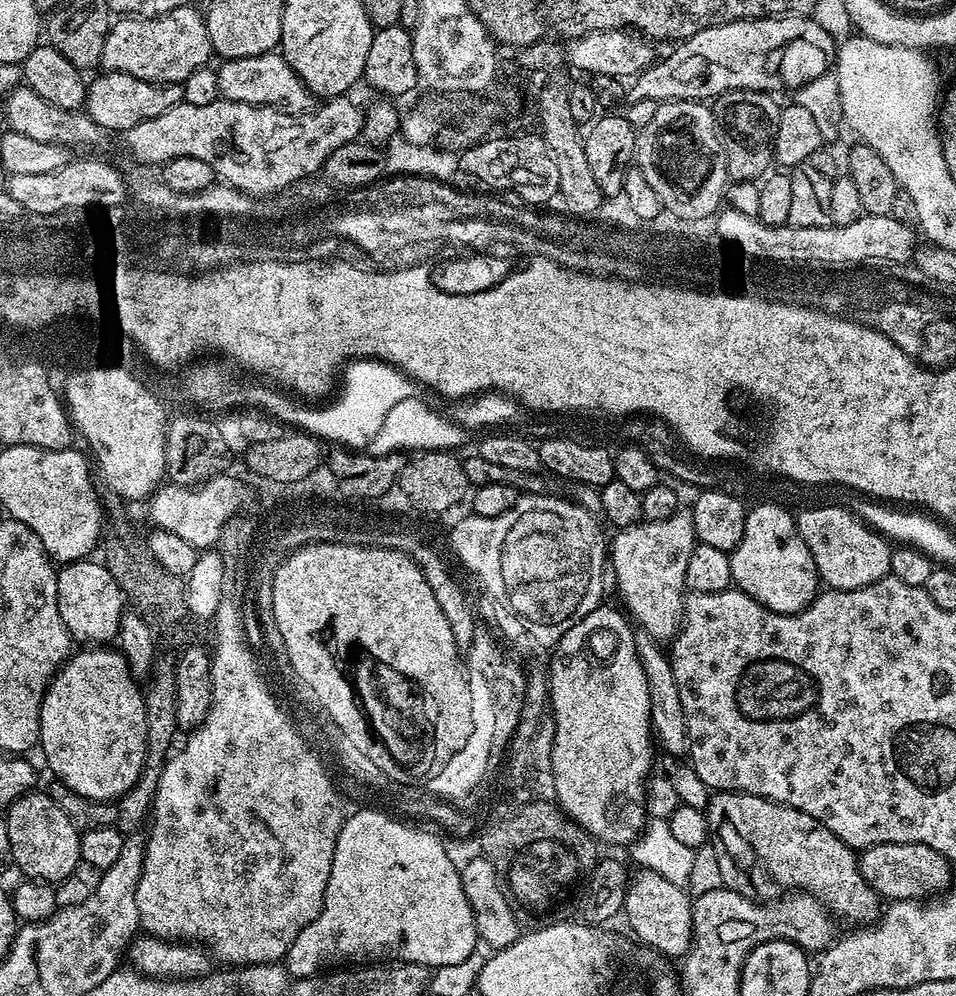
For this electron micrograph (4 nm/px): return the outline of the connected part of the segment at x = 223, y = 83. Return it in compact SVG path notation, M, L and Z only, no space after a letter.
M280 54L225 60L219 65L218 75L219 95L225 100L243 104L261 104L264 108L276 108L280 112L293 114L309 111L314 104L312 93Z

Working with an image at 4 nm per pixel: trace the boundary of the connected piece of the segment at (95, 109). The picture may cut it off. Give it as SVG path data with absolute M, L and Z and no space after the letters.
M104 72L96 81L88 84L86 115L105 133L128 132L132 126L158 118L166 110L183 101L183 90L179 84L151 84L125 72Z

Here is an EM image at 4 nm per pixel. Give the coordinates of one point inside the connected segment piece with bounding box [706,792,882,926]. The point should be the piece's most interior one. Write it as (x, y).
(765, 844)

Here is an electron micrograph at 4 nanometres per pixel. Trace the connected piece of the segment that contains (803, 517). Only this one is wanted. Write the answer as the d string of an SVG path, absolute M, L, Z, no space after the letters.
M808 508L805 512L796 512L794 519L796 529L806 542L810 554L814 558L817 577L824 580L829 589L837 592L846 590L858 590L862 586L870 586L874 582L884 579L890 573L890 558L892 557L892 548L889 541L877 531L873 531L863 520L857 518L851 511L844 508Z

